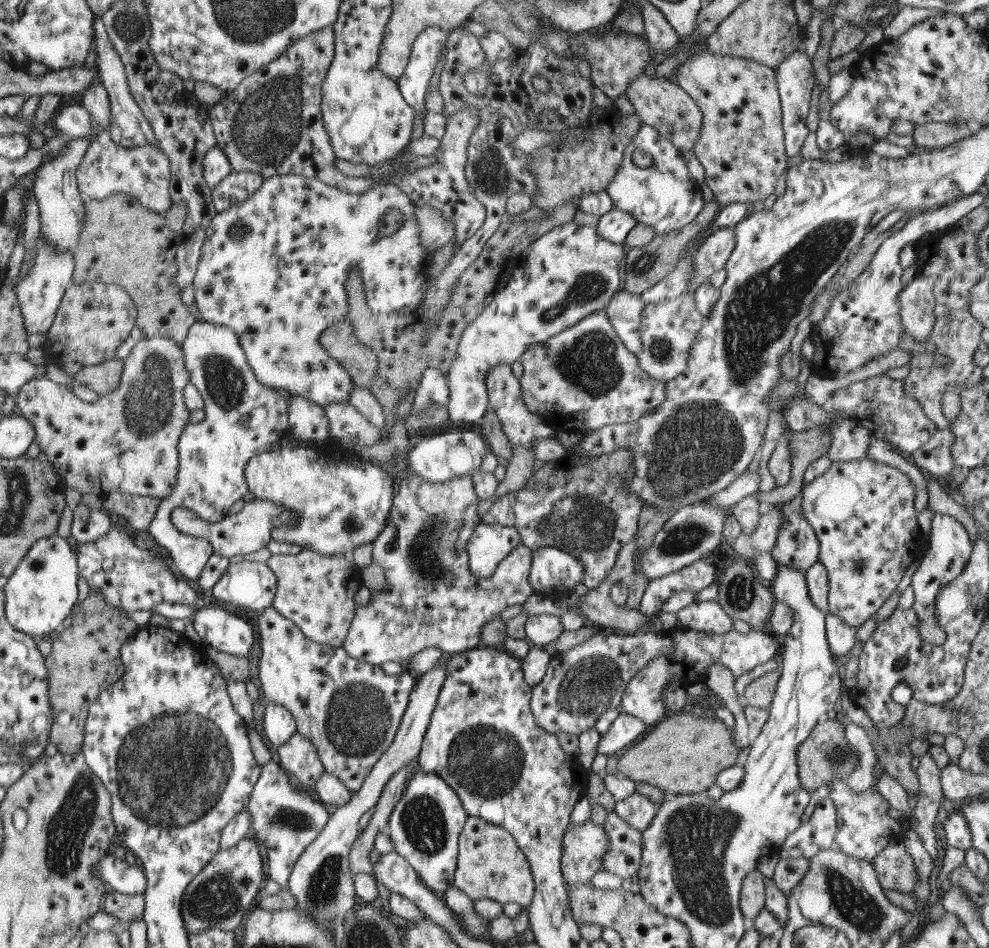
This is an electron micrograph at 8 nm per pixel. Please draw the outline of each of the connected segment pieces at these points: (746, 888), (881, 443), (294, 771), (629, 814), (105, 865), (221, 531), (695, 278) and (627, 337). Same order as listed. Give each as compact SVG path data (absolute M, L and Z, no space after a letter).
M754 870L746 876L741 887L739 907L745 918L745 930L753 926L754 919L765 908L766 878Z
M871 435L867 457L876 462L900 469L902 473L910 477L912 485L916 488L925 488L925 478L918 466L910 462L903 453L898 452L889 442Z
M296 732L290 736L288 743L277 751L279 764L287 774L315 794L316 781L320 780L325 769L312 742L304 737L304 734Z
M637 792L620 802L616 802L614 812L618 817L626 820L636 830L646 830L651 825L652 818L656 817L656 806L650 799Z
M110 853L92 867L92 874L102 882L112 885L112 890L121 894L138 894L145 892L147 887L145 873L140 868L129 866L126 860L120 860Z
M256 498L247 502L242 510L234 515L228 515L227 519L219 522L208 522L202 520L198 514L178 506L170 513L170 521L177 530L186 536L198 536L200 539L208 540L215 545L216 554L232 558L236 554L250 554L256 550L262 550L271 542L271 532L273 528L295 524L299 520L299 514L292 509L281 507L278 503L270 499Z
M733 227L716 229L697 251L690 250L688 256L694 260L694 272L690 277L688 292L694 294L702 284L710 283L710 276L725 268L735 248L736 235Z
M621 290L608 304L604 309L608 319L615 326L624 346L637 356L641 351L640 326L644 302L638 295Z

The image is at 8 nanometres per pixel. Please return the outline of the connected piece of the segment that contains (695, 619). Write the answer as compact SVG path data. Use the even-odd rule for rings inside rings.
M718 600L710 604L693 604L681 608L677 617L683 628L698 632L708 631L712 634L724 634L733 628L733 620L724 612Z

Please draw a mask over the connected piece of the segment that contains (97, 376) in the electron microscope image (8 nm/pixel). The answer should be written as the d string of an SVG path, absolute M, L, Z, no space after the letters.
M114 357L104 361L102 364L90 365L86 364L77 374L73 375L73 379L86 386L89 390L100 395L108 395L118 389L120 385L124 361L121 358Z

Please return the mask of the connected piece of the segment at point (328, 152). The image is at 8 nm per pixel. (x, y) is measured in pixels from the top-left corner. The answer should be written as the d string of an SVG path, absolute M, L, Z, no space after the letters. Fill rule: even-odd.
M328 25L295 40L280 58L243 79L238 87L225 94L216 105L209 107L214 133L218 138L217 145L227 153L234 171L252 171L261 174L265 179L274 175L314 177L349 193L363 193L365 189L374 186L373 180L363 182L347 177L336 167L335 149L324 126L321 86L327 78L332 60L335 59L335 39L333 26Z

